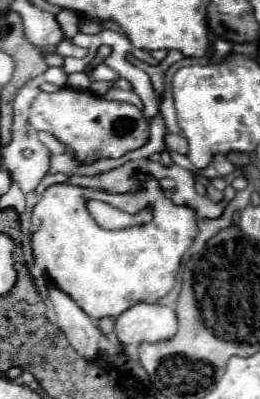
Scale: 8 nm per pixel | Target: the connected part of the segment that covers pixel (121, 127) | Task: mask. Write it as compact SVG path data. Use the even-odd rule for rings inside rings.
M62 88L54 94L40 92L30 106L30 124L36 130L52 132L74 152L78 162L94 162L102 156L118 158L128 150L140 148L148 138L148 120L134 104L110 102L96 98L90 92L70 88Z

